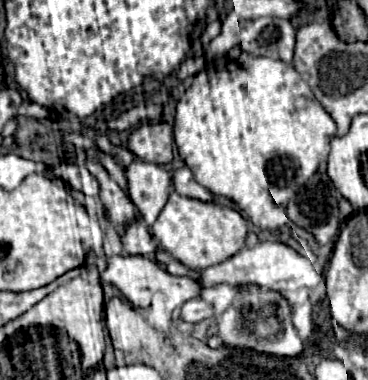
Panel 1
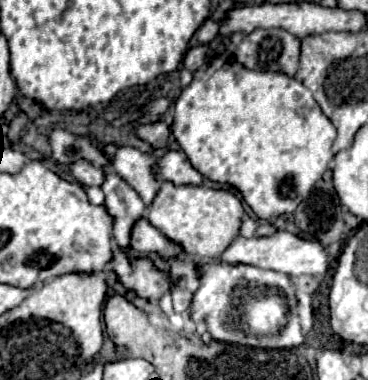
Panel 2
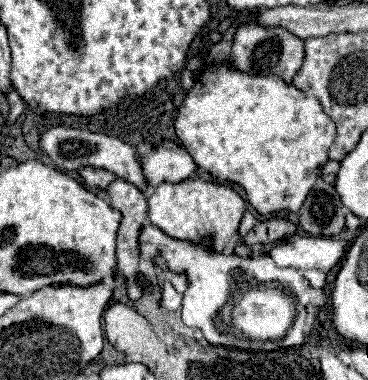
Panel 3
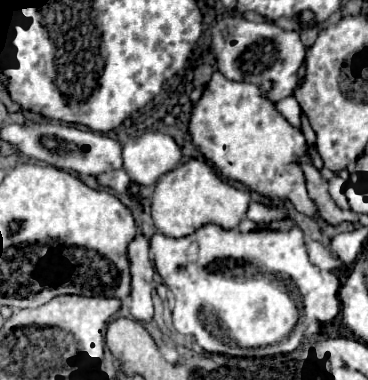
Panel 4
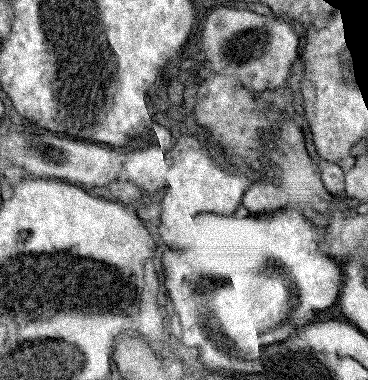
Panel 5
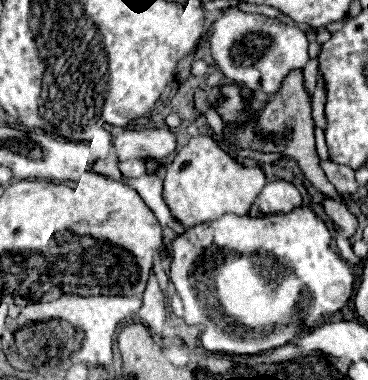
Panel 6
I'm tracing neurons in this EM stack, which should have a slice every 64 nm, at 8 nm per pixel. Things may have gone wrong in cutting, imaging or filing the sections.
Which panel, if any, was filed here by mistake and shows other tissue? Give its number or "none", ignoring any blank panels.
none

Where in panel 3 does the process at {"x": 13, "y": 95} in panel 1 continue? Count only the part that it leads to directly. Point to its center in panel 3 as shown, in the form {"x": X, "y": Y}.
{"x": 0, "y": 47}

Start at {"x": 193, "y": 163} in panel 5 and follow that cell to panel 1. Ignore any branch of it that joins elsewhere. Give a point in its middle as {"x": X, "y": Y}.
{"x": 201, "y": 235}

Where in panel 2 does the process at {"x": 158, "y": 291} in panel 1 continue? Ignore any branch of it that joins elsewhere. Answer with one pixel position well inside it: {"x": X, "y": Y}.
{"x": 140, "y": 276}

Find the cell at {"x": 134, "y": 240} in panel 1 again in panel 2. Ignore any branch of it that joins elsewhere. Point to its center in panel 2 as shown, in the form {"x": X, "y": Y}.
{"x": 146, "y": 239}

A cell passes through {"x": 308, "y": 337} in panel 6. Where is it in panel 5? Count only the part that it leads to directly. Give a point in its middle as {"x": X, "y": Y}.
{"x": 339, "y": 340}

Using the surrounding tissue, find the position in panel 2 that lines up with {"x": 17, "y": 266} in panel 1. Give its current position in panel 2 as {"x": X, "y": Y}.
{"x": 15, "y": 256}

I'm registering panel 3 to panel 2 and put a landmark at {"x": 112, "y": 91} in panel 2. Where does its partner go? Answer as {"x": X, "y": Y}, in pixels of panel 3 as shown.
{"x": 112, "y": 91}

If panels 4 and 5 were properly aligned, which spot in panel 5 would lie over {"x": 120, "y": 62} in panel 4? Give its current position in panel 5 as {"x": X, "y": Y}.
{"x": 126, "y": 74}

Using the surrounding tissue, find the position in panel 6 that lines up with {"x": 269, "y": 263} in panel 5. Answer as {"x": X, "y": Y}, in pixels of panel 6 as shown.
{"x": 281, "y": 266}

